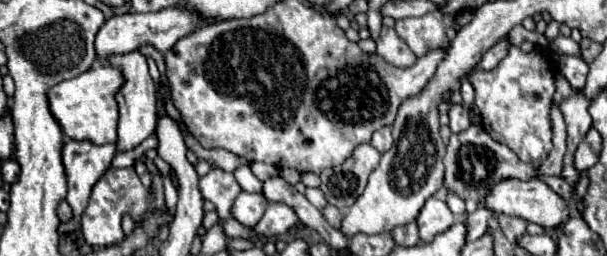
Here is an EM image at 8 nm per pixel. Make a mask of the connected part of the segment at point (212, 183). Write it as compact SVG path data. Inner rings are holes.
M211 168L209 174L199 178L199 188L201 188L203 198L211 200L217 206L219 218L223 218L223 220L229 218L233 200L241 192L233 174L227 174L221 168Z

